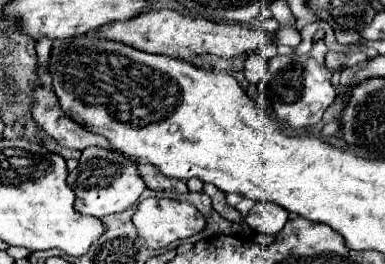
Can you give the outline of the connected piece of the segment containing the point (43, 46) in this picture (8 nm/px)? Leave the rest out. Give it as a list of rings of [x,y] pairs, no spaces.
[[[40,38],[36,44],[36,52],[38,52],[38,72],[44,74],[44,68],[48,66],[48,56],[50,56],[50,48],[52,48],[52,40],[50,38]]]

